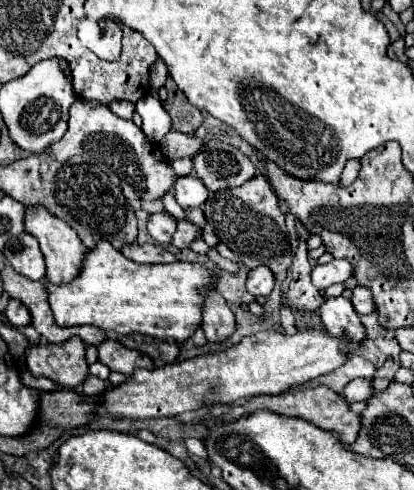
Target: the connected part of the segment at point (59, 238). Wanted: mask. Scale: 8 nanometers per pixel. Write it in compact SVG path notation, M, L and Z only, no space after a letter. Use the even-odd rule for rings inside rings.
M26 208L24 224L26 224L26 232L36 236L38 242L40 242L40 248L42 248L42 254L44 254L46 266L48 266L46 278L52 284L72 282L72 278L76 278L80 274L80 266L84 266L84 256L86 256L86 250L88 250L88 248L84 248L78 234L64 220L48 214L44 208Z

